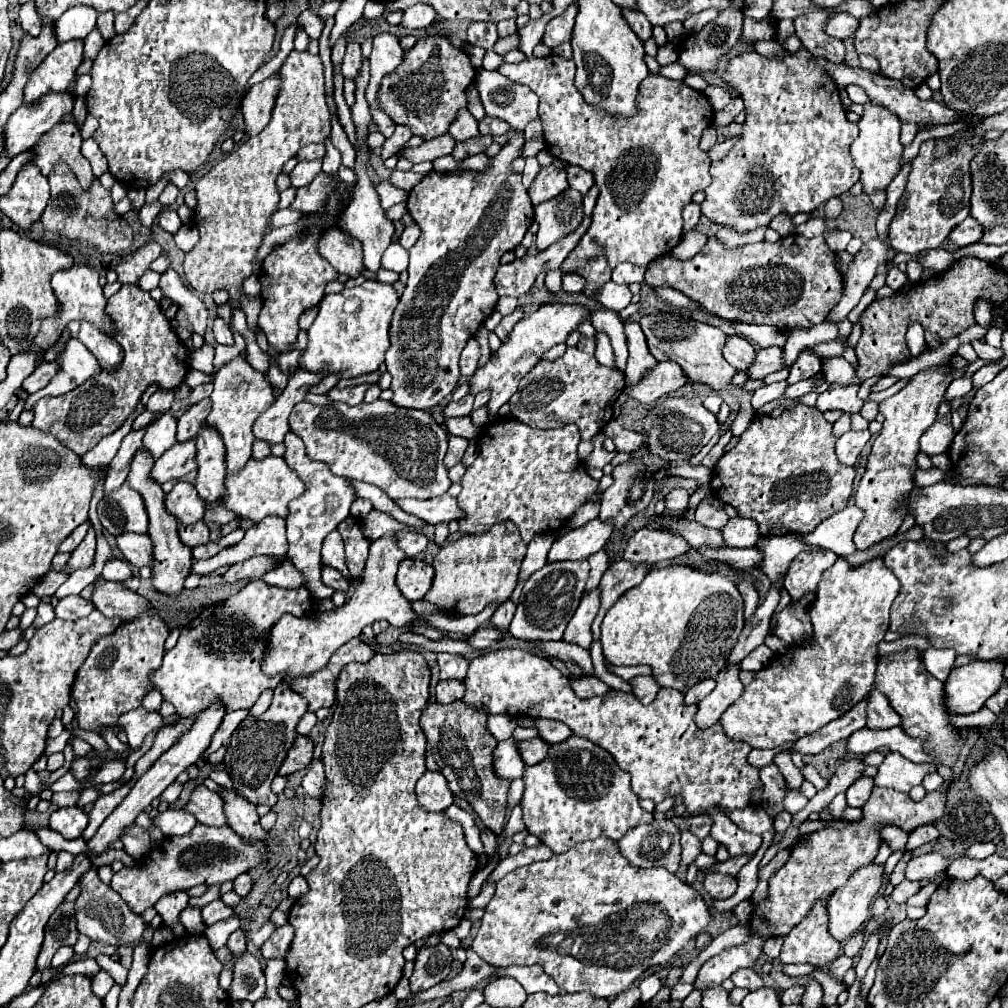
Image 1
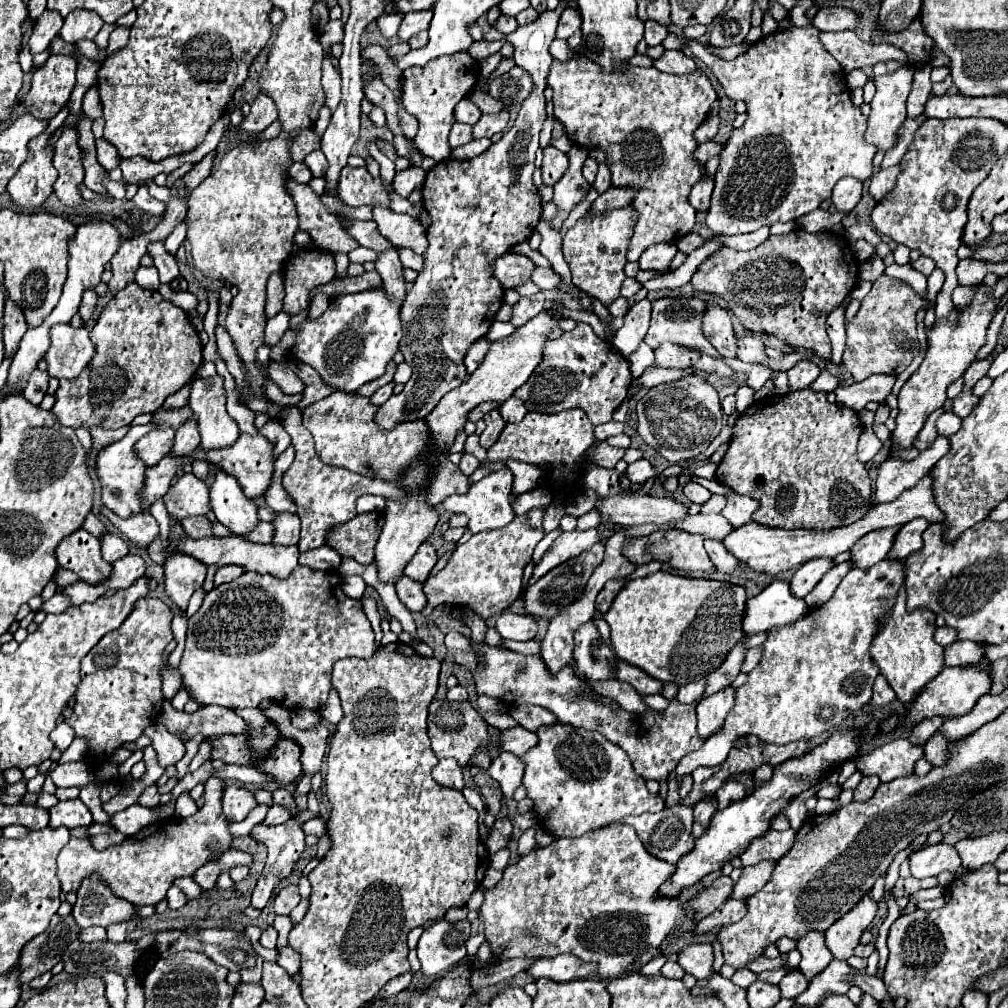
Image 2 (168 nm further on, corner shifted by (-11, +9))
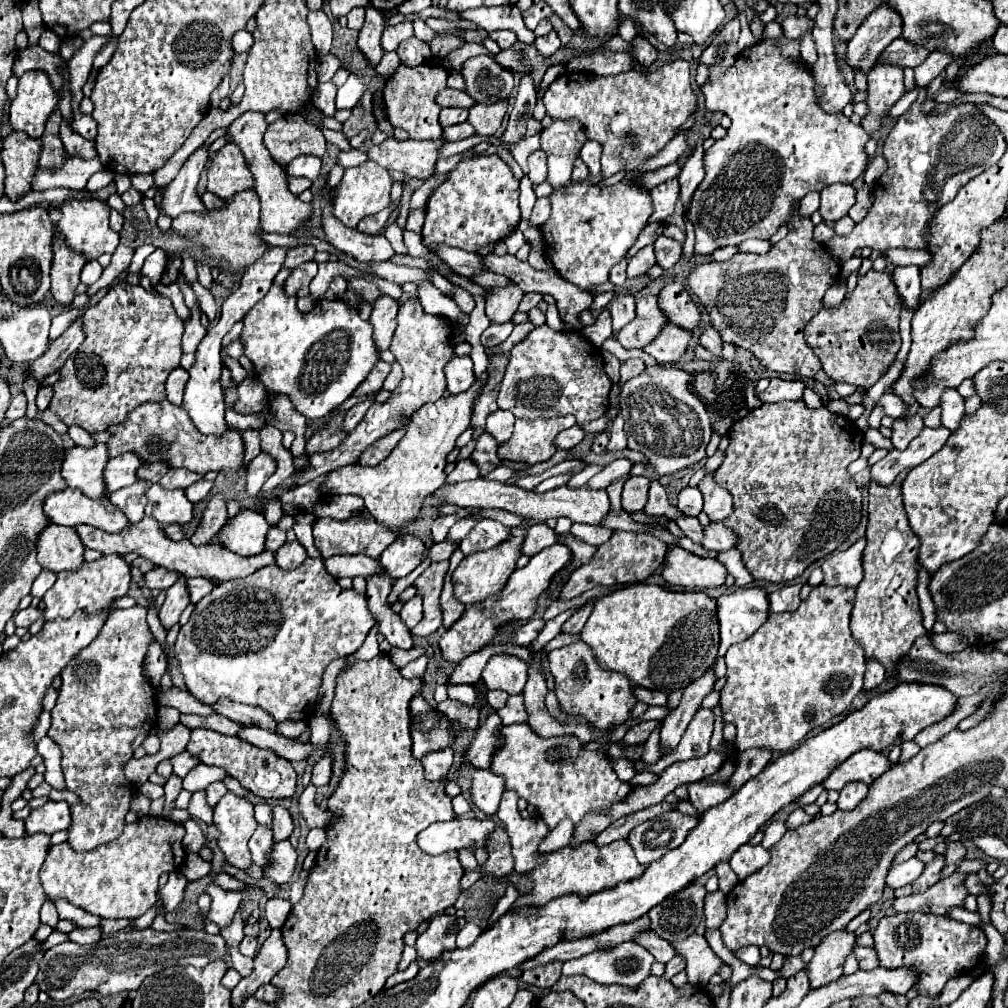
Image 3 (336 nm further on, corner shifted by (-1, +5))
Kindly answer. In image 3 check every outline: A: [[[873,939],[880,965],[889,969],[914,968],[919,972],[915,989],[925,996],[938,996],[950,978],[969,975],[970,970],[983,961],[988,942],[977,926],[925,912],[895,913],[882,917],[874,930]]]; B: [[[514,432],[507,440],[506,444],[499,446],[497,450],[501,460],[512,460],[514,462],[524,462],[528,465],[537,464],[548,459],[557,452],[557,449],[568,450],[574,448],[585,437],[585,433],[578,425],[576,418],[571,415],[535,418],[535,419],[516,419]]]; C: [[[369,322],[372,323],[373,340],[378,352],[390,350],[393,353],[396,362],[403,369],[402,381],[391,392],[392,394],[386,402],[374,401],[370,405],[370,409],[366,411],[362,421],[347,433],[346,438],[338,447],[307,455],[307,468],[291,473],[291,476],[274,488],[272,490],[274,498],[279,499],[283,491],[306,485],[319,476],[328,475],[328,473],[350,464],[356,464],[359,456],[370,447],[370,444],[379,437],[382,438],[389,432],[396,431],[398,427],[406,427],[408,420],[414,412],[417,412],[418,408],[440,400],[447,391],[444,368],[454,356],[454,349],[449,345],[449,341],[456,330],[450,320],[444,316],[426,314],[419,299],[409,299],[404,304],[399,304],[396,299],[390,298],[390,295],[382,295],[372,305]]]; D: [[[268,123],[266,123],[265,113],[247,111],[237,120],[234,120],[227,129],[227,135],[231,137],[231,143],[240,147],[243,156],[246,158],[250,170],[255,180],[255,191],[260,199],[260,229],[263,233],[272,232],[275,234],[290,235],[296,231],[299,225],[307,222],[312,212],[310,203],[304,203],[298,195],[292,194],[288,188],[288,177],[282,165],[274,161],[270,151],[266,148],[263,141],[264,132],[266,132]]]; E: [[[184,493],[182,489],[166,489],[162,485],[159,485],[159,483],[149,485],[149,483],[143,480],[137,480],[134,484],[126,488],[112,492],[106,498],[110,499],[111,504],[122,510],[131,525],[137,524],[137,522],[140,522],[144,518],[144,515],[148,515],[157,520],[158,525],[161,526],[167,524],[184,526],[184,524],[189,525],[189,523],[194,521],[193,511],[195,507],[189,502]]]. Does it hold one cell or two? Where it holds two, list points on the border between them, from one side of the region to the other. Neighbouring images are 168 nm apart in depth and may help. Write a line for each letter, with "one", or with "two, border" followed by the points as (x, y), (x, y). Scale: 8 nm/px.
A: one
B: two, border (576, 425), (566, 427), (556, 435), (552, 441), (556, 449)
C: two, border (399, 304), (395, 315), (396, 327), (389, 343), (389, 349)
D: one
E: two, border (148, 484), (144, 490), (146, 498), (145, 514)

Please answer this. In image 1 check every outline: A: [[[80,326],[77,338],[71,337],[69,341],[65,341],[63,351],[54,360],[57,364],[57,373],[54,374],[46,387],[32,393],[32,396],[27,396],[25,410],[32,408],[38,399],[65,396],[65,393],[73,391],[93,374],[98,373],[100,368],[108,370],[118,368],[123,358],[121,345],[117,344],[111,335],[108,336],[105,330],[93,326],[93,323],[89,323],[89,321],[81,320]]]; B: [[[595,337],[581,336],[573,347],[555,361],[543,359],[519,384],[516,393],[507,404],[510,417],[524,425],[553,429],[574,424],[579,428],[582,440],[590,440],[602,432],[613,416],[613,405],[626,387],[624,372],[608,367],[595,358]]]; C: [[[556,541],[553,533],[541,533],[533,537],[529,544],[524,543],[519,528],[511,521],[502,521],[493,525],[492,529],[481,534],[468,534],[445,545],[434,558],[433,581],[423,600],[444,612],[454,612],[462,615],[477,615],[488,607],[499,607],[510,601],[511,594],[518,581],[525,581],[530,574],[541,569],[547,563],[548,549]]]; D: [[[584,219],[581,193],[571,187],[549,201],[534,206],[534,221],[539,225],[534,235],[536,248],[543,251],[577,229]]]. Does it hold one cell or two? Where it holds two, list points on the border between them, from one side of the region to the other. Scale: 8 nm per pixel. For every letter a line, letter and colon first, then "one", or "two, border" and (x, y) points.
A: two, border (75, 338), (94, 356), (100, 367)
B: one
C: two, border (528, 544), (520, 564), (518, 580)
D: one

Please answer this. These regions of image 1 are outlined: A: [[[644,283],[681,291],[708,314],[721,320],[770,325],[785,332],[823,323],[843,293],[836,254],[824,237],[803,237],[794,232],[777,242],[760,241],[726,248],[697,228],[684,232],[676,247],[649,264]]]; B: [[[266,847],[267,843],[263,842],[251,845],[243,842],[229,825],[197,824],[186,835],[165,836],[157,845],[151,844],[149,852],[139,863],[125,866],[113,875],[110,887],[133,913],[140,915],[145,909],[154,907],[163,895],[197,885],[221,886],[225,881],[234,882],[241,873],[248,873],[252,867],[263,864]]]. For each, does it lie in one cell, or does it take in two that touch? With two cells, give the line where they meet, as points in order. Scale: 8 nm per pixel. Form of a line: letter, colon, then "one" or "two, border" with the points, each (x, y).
A: two, border (708, 238), (700, 249), (687, 260), (679, 260), (670, 253)
B: one

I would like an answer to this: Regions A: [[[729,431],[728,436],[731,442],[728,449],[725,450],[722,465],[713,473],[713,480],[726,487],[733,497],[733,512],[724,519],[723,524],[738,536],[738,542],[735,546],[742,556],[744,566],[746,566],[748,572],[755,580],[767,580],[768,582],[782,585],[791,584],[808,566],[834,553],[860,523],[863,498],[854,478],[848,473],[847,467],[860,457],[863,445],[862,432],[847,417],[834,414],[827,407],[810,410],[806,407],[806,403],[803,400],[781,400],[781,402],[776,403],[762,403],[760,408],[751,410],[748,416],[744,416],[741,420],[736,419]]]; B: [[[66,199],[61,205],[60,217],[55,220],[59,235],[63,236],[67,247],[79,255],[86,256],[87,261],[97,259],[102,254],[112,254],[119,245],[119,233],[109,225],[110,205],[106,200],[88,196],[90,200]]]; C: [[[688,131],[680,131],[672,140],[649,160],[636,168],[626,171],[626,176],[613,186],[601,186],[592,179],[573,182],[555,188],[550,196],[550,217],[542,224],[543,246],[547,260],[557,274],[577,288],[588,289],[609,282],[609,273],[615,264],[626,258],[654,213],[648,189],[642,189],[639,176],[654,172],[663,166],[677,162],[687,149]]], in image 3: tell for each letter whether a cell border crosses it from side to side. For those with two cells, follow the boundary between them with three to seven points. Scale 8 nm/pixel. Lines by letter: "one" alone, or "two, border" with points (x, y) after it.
A: one
B: one
C: one

